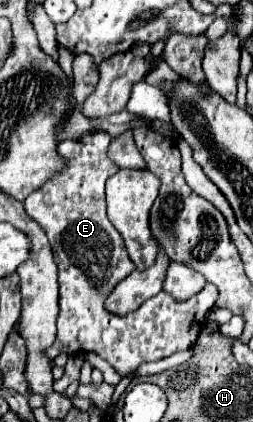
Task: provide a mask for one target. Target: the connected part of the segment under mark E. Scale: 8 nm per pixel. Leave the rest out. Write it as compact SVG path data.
M90 131L78 141L62 141L58 145L58 155L66 159L64 169L54 173L54 177L50 177L40 189L30 193L24 207L30 219L42 225L48 235L54 261L58 265L58 333L46 355L54 359L60 353L78 353L78 349L92 351L126 377L144 361L158 361L178 351L192 349L206 321L206 313L214 307L218 291L214 285L206 285L188 301L176 301L168 293L160 291L158 297L148 299L140 305L140 309L122 317L106 311L106 297L134 271L134 263L126 253L120 233L106 217L104 183L120 169L114 161L110 161L106 147L110 147L110 137L104 131Z

